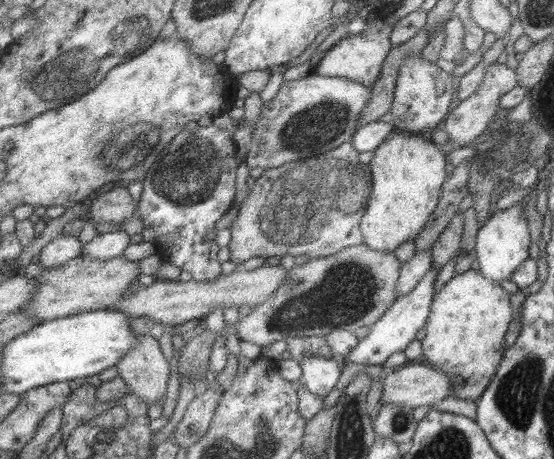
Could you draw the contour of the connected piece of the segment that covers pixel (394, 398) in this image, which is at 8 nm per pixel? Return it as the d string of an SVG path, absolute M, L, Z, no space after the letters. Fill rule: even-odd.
M409 363L385 375L381 393L382 405L405 404L408 407L428 406L451 396L451 384L437 368Z

